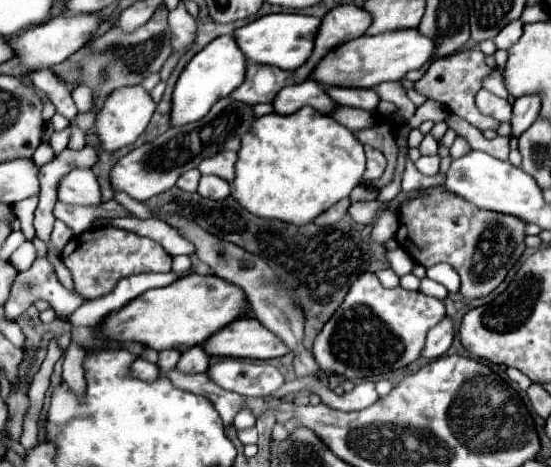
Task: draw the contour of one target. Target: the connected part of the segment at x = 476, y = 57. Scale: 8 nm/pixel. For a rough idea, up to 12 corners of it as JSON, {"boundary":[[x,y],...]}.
{"boundary":[[480,50],[432,60],[414,90],[480,130],[500,122],[474,96],[486,66]]}

